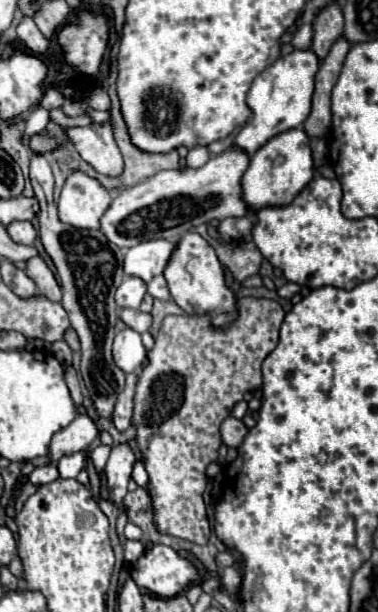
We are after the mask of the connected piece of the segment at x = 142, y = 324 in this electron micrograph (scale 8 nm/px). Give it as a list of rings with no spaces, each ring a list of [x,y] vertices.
[[[122,308],[120,310],[120,320],[128,326],[128,328],[132,328],[132,330],[136,330],[136,332],[146,332],[148,328],[150,328],[150,324],[152,324],[152,316],[150,314],[144,314],[144,312],[140,312],[140,310],[134,310],[134,308]]]

